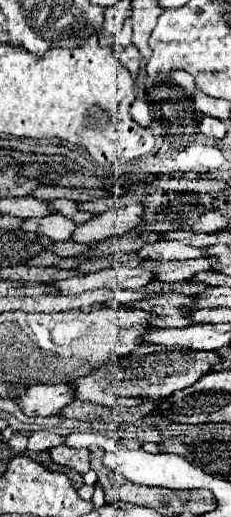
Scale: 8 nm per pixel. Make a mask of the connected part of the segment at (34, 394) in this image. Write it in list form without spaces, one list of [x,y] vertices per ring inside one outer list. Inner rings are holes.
[[[59,383],[59,385],[31,385],[25,395],[21,395],[19,405],[25,415],[57,415],[65,405],[75,401],[73,385]]]

